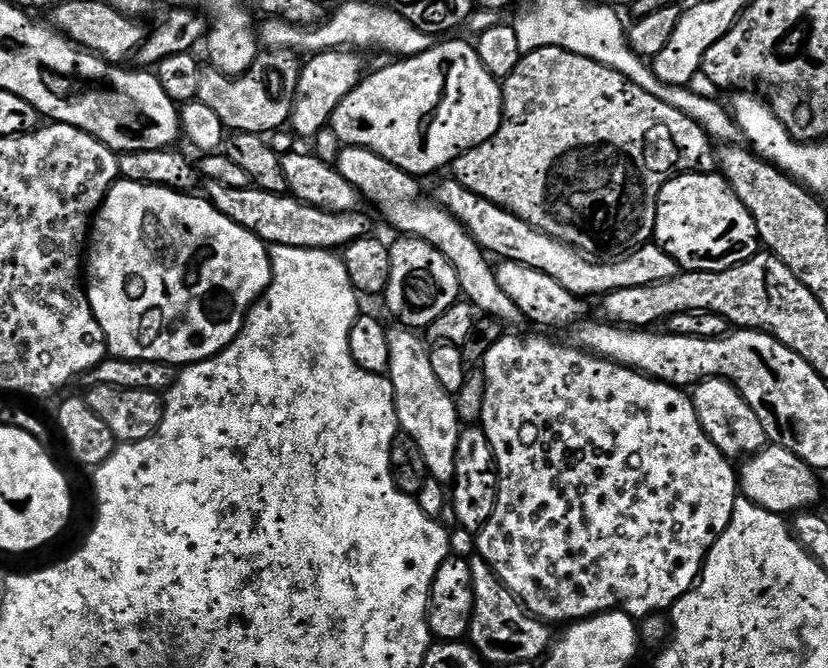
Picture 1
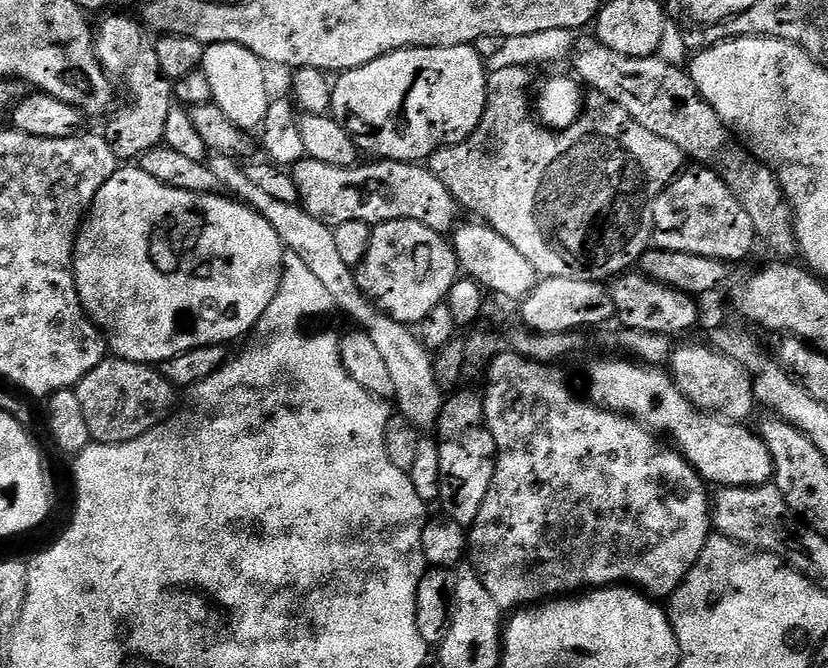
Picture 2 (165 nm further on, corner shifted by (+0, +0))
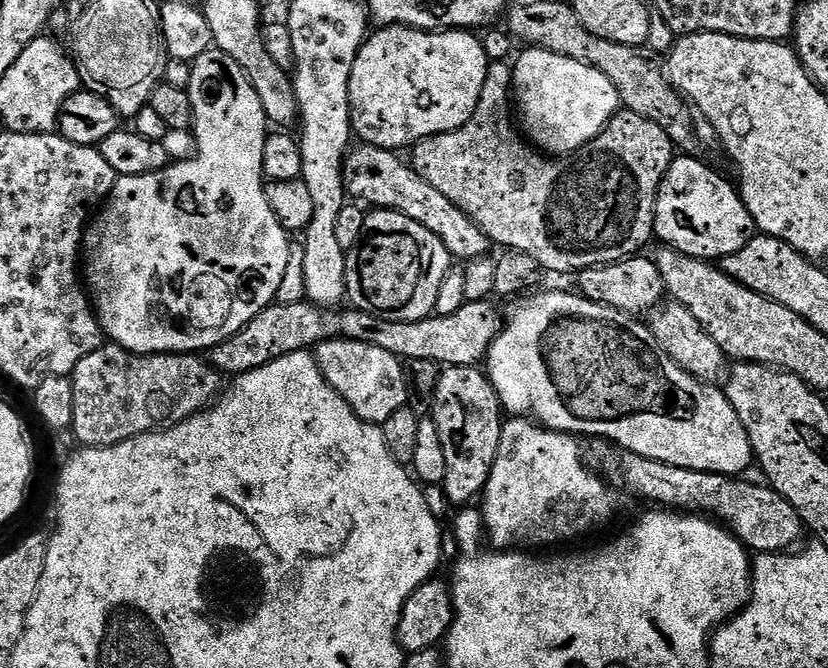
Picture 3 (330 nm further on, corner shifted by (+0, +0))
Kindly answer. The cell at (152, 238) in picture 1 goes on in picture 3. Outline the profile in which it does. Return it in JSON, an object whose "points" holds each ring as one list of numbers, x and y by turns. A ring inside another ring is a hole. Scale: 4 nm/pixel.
{"points":[[213,46,206,50,206,54,202,54,194,61,191,61,192,69,190,70,190,86,187,88,188,101,192,107,192,127,190,129,194,137,194,148,191,158,188,160,178,160,169,163,168,167,158,170,154,174,142,174,141,176,122,176,117,179,116,185,113,186,112,192,104,201,102,207,95,213,94,219,89,223,84,233,84,243,82,245,82,280,86,285,87,291,90,293,91,303,94,305,94,311,97,320,100,322,103,335,107,337,111,343,121,344,126,350,131,352,139,352,142,356,153,356,156,352,186,352,189,354,200,354,205,350,210,350,218,342,222,342,226,338,230,338,238,330,242,330,242,326,246,326,250,321,258,315,261,310,267,308,269,304,276,300,278,294,278,286,282,286,282,277,286,274,286,262,290,262,290,236,284,231,284,227,278,222,278,218,274,218,274,214,270,211,270,202,266,202,266,194,264,193,264,185,266,177,264,175,264,147,270,135,270,121,266,113,262,110,262,101,258,98,258,90,254,90,254,86,250,82,250,78,246,78,246,74,242,70,242,66,238,66,238,62,234,62,234,58,230,58,230,54,221,52,219,48]]}

